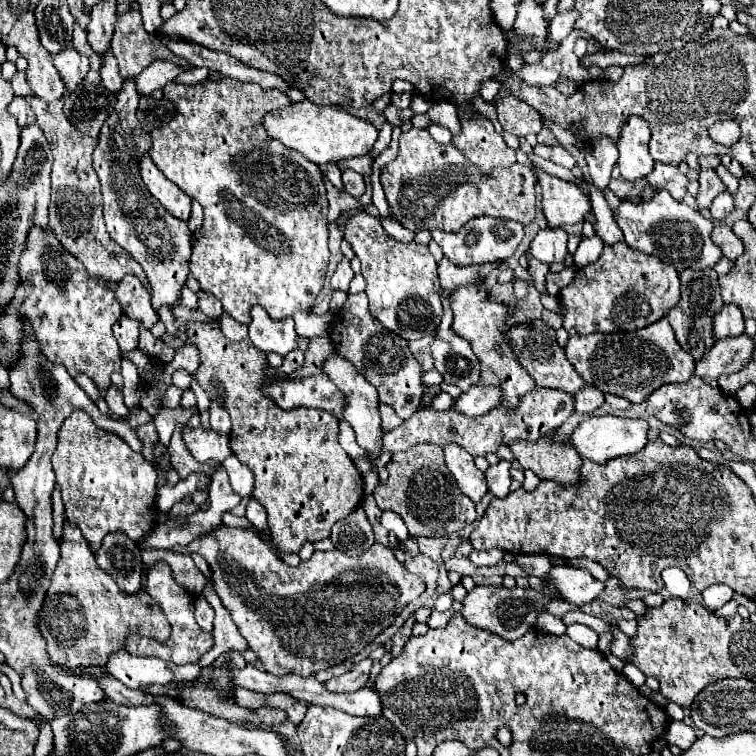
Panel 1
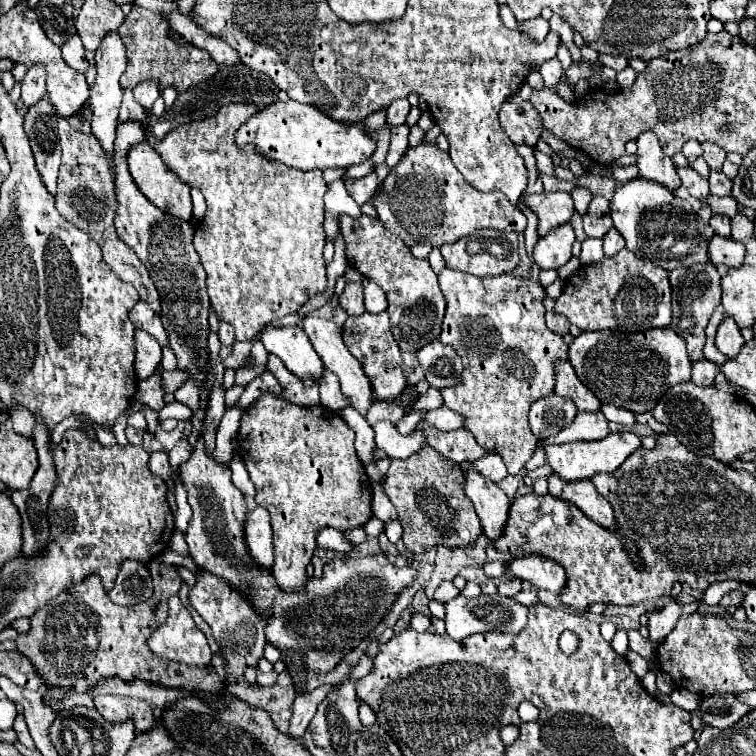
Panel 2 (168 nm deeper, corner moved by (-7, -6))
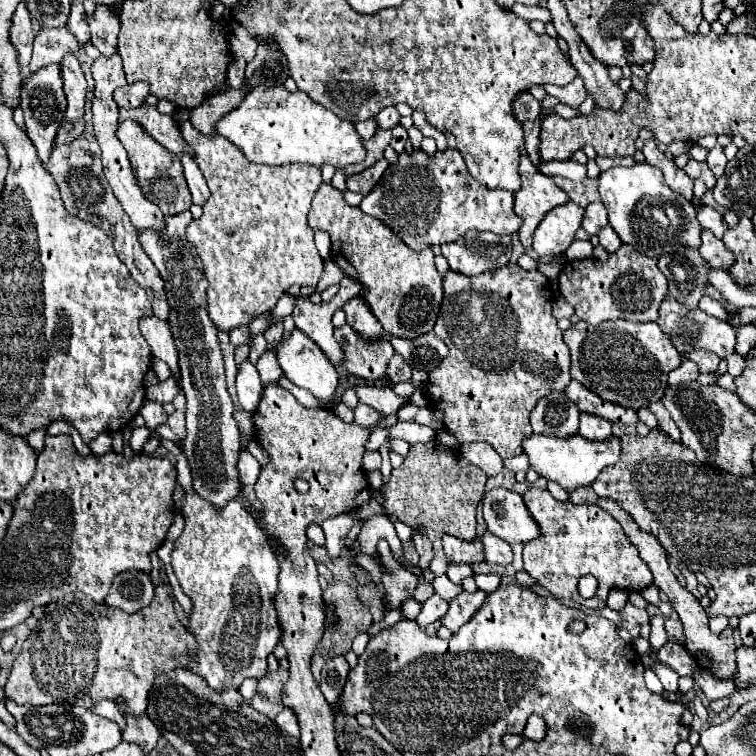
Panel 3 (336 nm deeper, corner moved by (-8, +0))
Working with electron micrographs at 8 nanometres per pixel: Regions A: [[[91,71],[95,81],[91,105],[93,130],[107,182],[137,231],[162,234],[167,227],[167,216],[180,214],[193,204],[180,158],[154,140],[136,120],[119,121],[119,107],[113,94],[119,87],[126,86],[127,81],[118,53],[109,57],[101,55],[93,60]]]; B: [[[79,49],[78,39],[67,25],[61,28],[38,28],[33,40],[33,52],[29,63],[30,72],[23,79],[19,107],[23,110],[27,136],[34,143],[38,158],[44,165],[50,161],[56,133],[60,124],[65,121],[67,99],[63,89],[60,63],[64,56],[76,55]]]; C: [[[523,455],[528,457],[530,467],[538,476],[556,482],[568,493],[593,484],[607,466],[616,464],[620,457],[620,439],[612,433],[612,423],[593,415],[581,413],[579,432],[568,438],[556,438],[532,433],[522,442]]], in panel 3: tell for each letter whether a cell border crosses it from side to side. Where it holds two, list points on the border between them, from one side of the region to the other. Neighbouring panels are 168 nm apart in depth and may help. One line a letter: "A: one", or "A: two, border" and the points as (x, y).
A: two, border (119, 121), (115, 129), (115, 135), (125, 150), (137, 185), (141, 192), (166, 217)
B: two, border (59, 64), (47, 63), (30, 71)
C: two, border (577, 433), (586, 439), (596, 442), (612, 436)

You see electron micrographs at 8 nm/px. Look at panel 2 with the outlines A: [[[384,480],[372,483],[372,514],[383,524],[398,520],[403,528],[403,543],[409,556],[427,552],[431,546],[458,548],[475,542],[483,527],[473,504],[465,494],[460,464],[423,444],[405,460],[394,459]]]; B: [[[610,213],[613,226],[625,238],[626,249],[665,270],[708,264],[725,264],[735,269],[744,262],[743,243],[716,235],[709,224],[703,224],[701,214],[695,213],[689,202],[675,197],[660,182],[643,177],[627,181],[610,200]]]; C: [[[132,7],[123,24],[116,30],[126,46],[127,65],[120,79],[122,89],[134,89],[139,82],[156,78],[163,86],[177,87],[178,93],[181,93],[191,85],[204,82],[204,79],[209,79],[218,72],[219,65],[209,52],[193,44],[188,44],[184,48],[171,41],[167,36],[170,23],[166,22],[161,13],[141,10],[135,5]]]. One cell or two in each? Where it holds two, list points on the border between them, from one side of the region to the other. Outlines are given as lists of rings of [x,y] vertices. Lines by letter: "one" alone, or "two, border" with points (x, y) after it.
A: two, border (383, 480), (381, 489), (396, 510), (398, 519)
B: two, border (716, 235), (708, 242), (707, 249), (710, 263)
C: one

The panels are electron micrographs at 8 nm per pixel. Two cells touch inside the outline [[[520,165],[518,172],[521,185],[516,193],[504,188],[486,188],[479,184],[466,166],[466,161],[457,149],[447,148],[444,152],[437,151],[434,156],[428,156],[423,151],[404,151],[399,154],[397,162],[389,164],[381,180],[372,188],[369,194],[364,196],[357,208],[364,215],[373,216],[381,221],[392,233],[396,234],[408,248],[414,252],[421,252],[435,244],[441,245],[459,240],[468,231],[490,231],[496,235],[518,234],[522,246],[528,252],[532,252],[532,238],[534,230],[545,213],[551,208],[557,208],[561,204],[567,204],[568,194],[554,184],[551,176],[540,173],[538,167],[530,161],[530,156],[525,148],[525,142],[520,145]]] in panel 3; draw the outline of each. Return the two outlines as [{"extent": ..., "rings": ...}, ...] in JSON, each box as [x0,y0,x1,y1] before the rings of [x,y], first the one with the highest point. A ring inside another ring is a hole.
[{"extent":[513,142,569,252],"rings":[[[525,142],[520,145],[520,165],[518,168],[518,172],[520,175],[521,185],[520,188],[517,189],[516,193],[514,193],[513,197],[513,207],[514,213],[516,213],[521,219],[521,225],[518,229],[518,238],[522,246],[524,246],[525,250],[528,252],[532,252],[532,238],[534,230],[542,218],[544,218],[545,213],[549,211],[551,208],[557,208],[561,204],[567,204],[569,200],[568,194],[558,188],[556,184],[554,184],[554,180],[552,180],[551,176],[544,175],[540,173],[538,167],[534,167],[534,164],[530,161],[530,156],[527,153],[525,148]]]},{"extent":[357,149,521,252],"rings":[[[457,149],[437,151],[434,156],[423,151],[404,151],[397,162],[388,165],[381,180],[357,208],[364,215],[380,220],[408,248],[421,252],[435,244],[459,240],[468,231],[516,234],[521,219],[514,213],[513,197],[514,193],[504,188],[490,189],[479,184]]]}]

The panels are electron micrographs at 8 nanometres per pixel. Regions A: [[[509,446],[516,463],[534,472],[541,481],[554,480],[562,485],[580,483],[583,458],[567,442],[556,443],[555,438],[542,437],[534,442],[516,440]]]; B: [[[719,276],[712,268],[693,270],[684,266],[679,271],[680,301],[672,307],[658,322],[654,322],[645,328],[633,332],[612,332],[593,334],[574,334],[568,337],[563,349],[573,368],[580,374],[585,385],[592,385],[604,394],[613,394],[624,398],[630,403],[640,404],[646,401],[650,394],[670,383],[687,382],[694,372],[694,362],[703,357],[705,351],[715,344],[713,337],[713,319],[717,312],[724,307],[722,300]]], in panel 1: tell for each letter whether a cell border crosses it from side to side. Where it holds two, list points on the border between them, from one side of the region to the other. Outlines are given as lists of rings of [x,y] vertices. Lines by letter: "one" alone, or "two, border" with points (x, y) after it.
A: one
B: two, border (666, 317), (677, 342), (695, 359)

